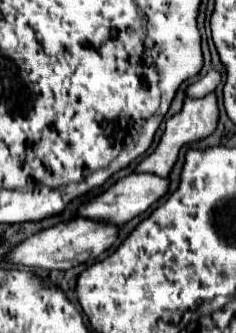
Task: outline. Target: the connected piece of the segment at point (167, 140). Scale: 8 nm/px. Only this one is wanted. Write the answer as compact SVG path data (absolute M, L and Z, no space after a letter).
M207 95L203 99L185 99L183 103L183 109L169 117L167 119L167 127L161 135L161 141L159 145L155 147L155 151L151 155L147 155L135 169L133 173L153 173L153 175L159 175L159 177L167 177L173 163L177 161L177 155L179 155L179 149L191 141L197 141L197 139L203 139L207 135L211 135L217 127L217 119L219 119L219 109L217 109L217 99L215 95Z

